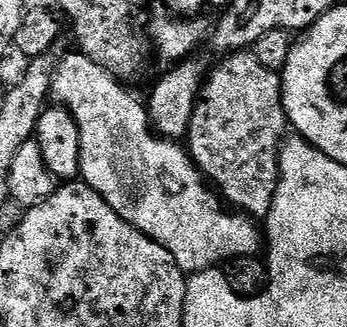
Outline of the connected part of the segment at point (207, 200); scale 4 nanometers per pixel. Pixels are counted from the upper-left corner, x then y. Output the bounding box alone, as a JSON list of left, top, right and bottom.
[52,54,261,274]

